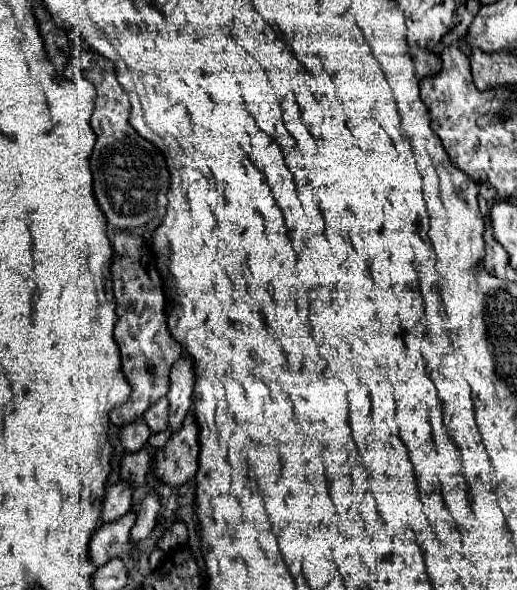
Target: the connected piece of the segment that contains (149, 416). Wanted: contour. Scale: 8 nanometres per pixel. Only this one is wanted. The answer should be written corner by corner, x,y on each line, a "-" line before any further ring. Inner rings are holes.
163,396
145,412
145,422
153,432
163,432
169,428
169,400

